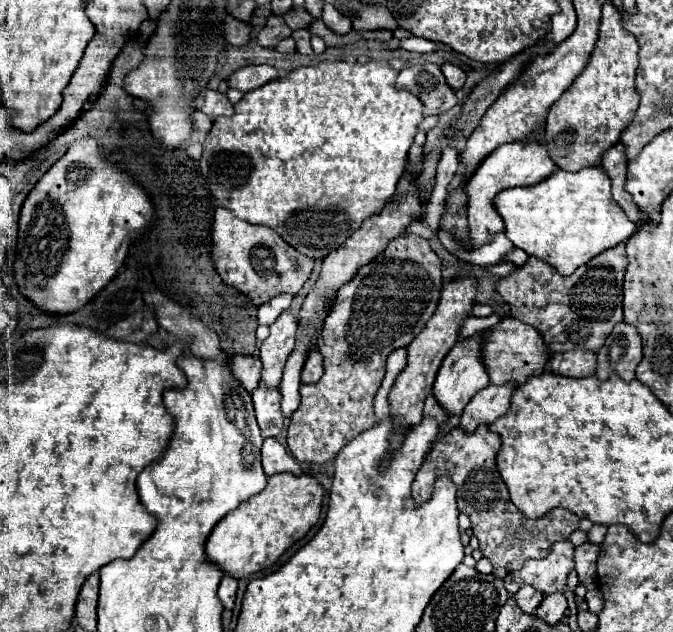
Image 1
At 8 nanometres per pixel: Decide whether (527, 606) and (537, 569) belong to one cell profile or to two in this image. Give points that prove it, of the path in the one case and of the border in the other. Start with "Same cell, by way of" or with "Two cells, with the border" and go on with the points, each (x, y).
Two cells, with the border (513, 596), (520, 588), (527, 585), (541, 590), (545, 595)

